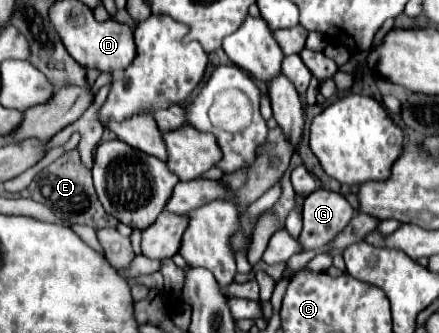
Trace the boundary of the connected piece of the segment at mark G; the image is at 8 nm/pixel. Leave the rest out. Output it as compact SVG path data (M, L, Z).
M331 189L313 191L303 203L303 231L299 235L299 245L303 251L323 247L343 231L345 225L355 215L355 209L347 199Z

